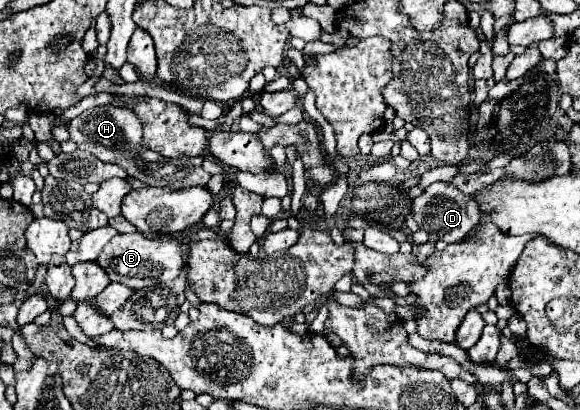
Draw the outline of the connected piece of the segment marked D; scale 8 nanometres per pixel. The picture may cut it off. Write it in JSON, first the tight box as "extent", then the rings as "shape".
{"extent":[412,181,480,243],"shape":[[[442,181],[430,185],[420,197],[416,197],[412,209],[416,223],[430,235],[430,241],[462,243],[474,233],[476,225],[480,223],[480,209],[476,209],[476,201],[472,201],[470,195],[460,193],[456,187]]]}

